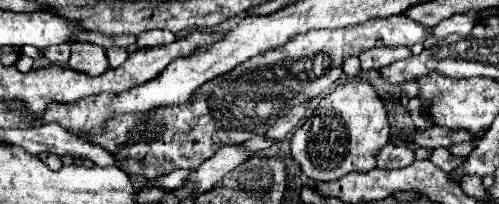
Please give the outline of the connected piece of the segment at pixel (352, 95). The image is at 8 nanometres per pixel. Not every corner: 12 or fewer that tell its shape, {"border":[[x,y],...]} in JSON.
{"border":[[368,82],[320,100],[290,148],[308,178],[376,168],[390,124]]}

